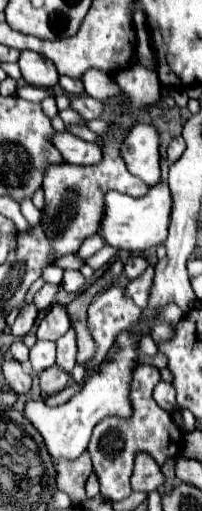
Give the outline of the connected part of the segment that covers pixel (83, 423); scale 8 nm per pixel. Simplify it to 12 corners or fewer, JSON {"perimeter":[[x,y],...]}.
{"perimeter":[[136,343],[120,351],[68,403],[28,401],[24,415],[58,465],[74,461],[106,415],[130,417]]}

